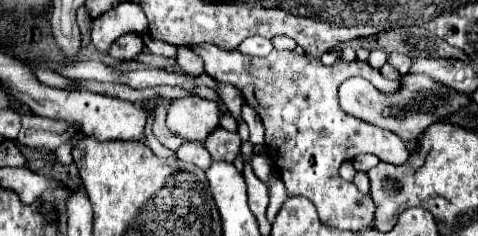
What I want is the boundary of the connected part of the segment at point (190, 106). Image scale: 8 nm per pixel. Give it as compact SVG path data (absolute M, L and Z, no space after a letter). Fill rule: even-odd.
M188 95L172 101L166 125L182 139L202 143L220 125L220 113L214 101Z

